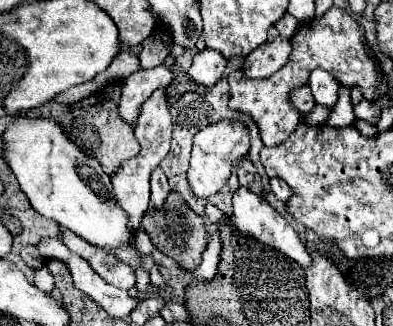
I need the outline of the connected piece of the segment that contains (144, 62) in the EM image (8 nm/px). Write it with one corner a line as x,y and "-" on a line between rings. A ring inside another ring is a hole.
155,27
155,31
141,43
143,49
139,53
139,65
141,69
151,69
161,65
167,55
173,49
173,41
171,41
171,33
165,31
165,27

